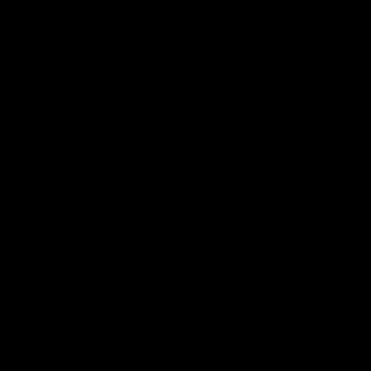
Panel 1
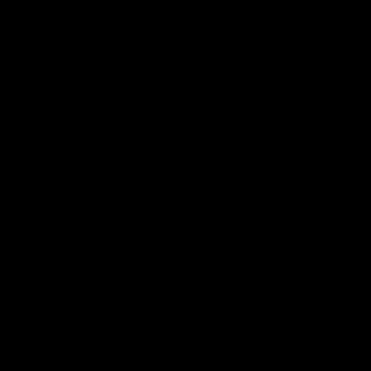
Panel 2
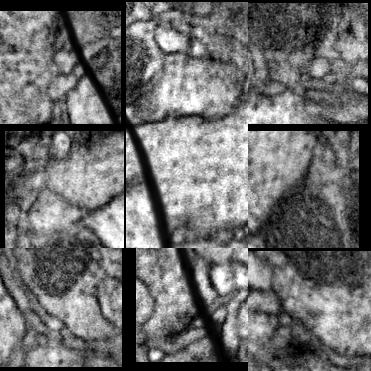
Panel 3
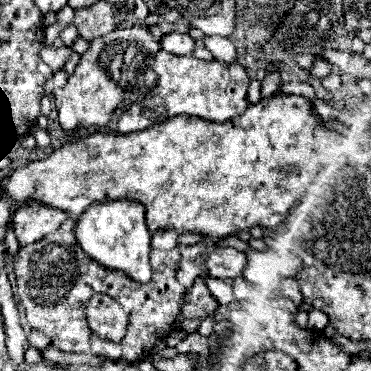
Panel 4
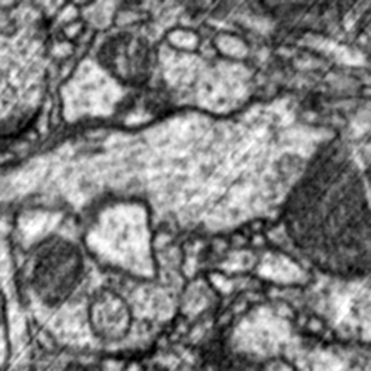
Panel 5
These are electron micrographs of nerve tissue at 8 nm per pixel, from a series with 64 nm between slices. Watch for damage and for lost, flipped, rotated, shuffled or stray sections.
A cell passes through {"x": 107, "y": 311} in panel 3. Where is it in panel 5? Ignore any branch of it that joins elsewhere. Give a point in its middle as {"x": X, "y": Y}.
{"x": 110, "y": 317}

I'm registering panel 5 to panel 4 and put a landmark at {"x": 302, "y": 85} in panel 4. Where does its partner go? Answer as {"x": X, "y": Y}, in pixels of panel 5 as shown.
{"x": 305, "y": 79}

